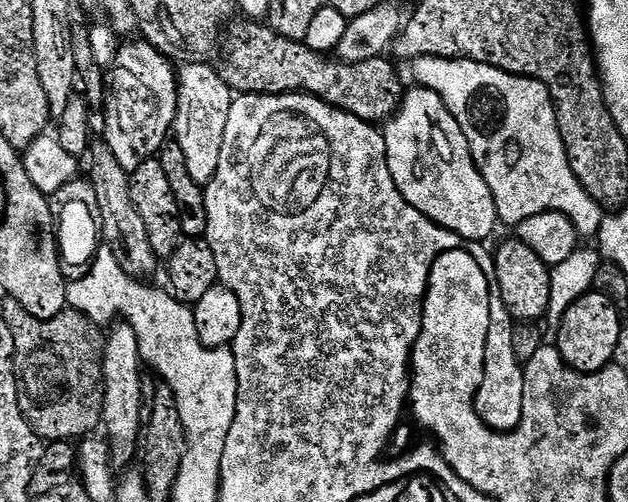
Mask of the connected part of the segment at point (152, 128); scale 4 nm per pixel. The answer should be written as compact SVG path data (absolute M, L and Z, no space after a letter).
M127 40L120 45L119 51L115 56L115 63L109 68L109 93L105 98L105 111L107 110L107 115L103 118L103 134L101 134L102 141L106 142L109 152L113 152L113 156L117 156L117 164L121 164L121 168L125 168L129 172L141 168L141 164L145 164L150 158L156 157L159 151L163 149L175 125L177 100L179 99L179 80L177 77L177 70L174 65L171 67L170 60L162 54L164 51L158 46L152 46L151 43L146 40L138 40L139 42L131 41L135 40Z

